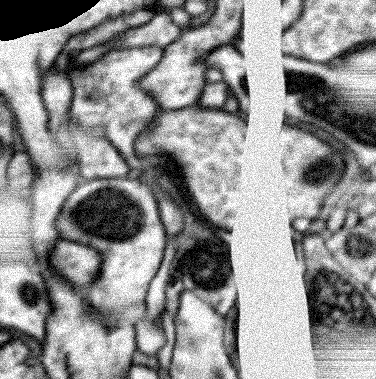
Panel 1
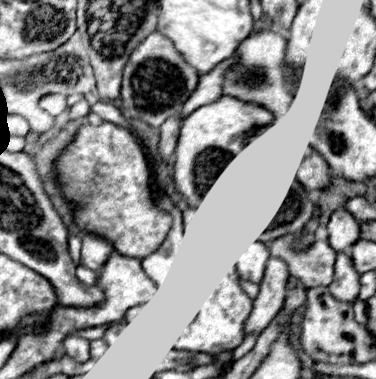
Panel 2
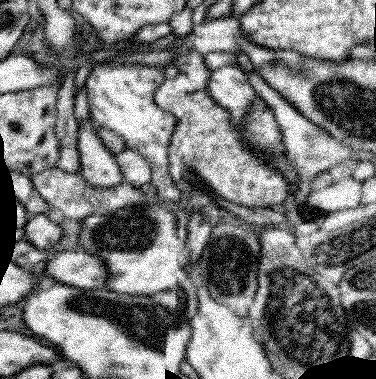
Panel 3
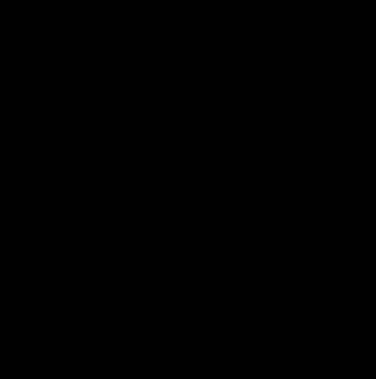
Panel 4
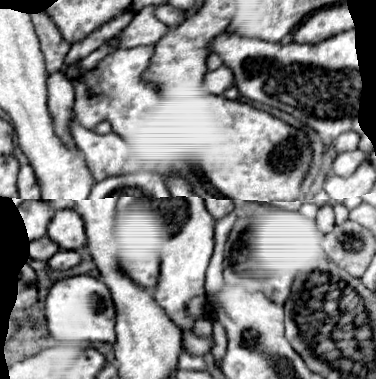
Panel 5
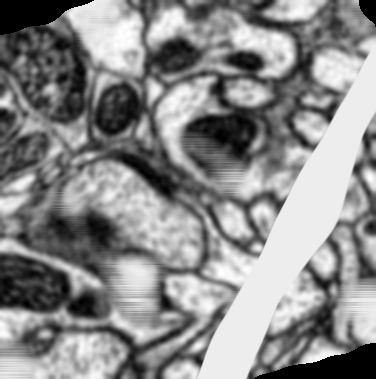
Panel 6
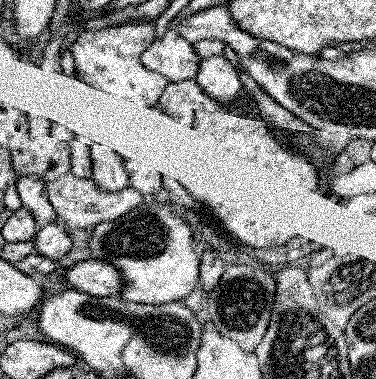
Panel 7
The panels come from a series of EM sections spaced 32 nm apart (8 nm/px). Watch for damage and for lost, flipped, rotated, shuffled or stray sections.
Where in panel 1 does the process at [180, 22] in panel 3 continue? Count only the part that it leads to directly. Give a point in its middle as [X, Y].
[182, 18]

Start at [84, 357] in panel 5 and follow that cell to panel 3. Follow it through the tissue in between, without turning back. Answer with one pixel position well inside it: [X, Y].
[36, 378]

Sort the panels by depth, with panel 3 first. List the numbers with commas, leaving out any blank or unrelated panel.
3, 7, 6, 2, 1, 5

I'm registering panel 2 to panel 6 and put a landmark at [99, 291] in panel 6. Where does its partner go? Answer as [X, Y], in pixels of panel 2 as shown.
[57, 244]

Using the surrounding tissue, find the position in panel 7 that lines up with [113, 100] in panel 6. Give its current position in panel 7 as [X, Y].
[243, 311]

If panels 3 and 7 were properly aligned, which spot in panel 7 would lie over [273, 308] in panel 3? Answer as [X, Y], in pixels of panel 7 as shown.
[279, 352]

